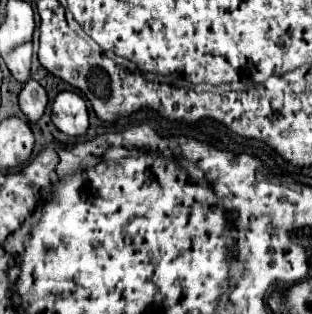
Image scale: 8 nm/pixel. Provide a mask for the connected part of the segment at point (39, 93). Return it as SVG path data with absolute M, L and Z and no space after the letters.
M28 80L22 86L22 92L18 94L18 102L20 102L20 110L26 114L26 118L36 122L44 114L48 96L46 96L46 90L36 80Z

